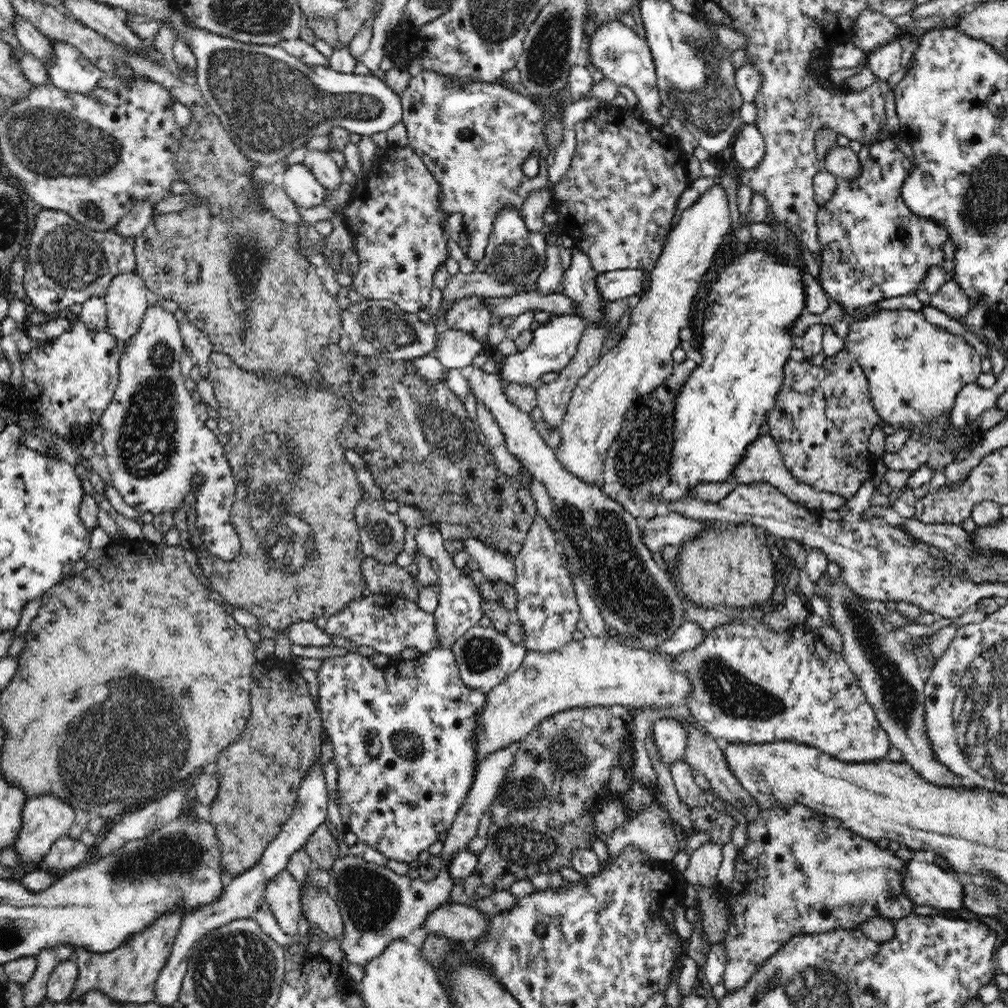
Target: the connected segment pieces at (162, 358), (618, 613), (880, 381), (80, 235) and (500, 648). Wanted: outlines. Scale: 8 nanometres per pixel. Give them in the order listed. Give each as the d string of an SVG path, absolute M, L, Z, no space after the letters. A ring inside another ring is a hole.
M151 296L138 334L127 342L127 348L121 352L117 390L109 408L99 418L102 428L101 444L110 468L111 481L130 508L155 515L162 511L174 512L176 508L183 506L184 497L192 488L194 476L200 474L202 485L194 510L204 546L207 547L208 554L213 553L224 560L232 560L241 549L239 537L230 520L235 499L235 478L228 466L224 445L218 439L218 432L212 434L212 430L206 427L206 420L213 414L212 411L208 404L191 395L184 385L185 379L180 373L180 358L185 350L179 321L174 313L165 310L162 305L156 306L155 301L155 297Z
M473 367L467 381L477 401L482 402L496 417L500 429L506 435L504 442L506 447L518 457L525 470L546 487L551 498L551 527L555 531L555 537L558 538L557 543L562 544L564 548L562 554L566 554L563 560L578 570L579 576L588 585L606 624L610 629L616 628L628 642L638 640L645 647L660 646L664 640L668 640L683 625L682 599L672 586L666 570L660 570L658 564L652 560L652 550L645 544L643 532L640 531L641 522L636 520L632 512L626 511L616 499L604 494L601 487L586 483L558 461L556 450L549 447L537 434L531 416L526 412L522 413L522 410L504 395L504 382L498 372L486 373L482 367Z
M922 309L914 312L904 310L882 310L874 315L868 315L867 320L854 321L849 328L850 332L845 341L846 350L863 368L867 376L871 398L876 413L884 424L897 426L896 430L904 430L911 435L911 428L919 431L933 423L933 418L949 411L962 386L976 381L982 374L980 370L981 354L974 349L962 336L929 324L925 320Z
M40 208L42 212L33 218L32 240L24 250L26 274L22 279L28 305L38 310L64 313L74 304L84 304L92 298L104 298L113 279L120 275L136 272L135 240L136 237L122 236L114 230L94 231L74 220L68 213Z
M473 626L456 640L450 649L456 657L456 663L460 669L460 678L468 684L468 687L480 688L484 694L500 684L517 668L520 668L520 664L527 655L526 647L522 645L522 642L514 644L504 632L493 628L493 626Z

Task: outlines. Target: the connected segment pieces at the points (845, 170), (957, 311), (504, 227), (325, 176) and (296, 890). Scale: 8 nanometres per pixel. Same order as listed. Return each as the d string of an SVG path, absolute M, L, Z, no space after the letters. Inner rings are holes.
M836 144L828 150L826 158L822 161L822 168L832 173L838 179L852 180L862 172L863 165L858 159L858 153L849 146Z
M947 280L940 290L931 296L929 304L944 314L950 315L956 321L965 318L968 312L972 310L972 301L956 285L956 280Z
M502 207L493 220L488 246L484 250L485 274L498 283L514 285L520 289L520 293L516 294L532 293L537 290L540 274L546 270L546 248L546 235L540 231L530 231L518 209Z
M306 150L303 163L327 190L336 190L338 184L343 182L341 175L342 168L332 158L332 154L329 151Z
M286 869L268 882L263 902L271 908L284 934L290 936L298 934L301 915L300 896L300 884Z

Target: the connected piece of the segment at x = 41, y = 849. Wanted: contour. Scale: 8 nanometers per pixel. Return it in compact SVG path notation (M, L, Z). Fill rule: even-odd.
M40 795L27 800L25 810L23 812L23 824L20 828L16 843L12 844L12 847L18 851L18 857L20 857L21 864L30 864L35 862L42 865L45 854L50 850L50 847L60 837L68 835L70 826L74 825L75 809L72 808L59 798L58 795Z

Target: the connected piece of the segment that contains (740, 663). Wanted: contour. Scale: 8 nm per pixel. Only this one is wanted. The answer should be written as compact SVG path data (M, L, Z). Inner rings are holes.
M734 619L731 623L717 626L710 634L705 633L703 641L695 649L682 652L676 658L674 665L676 665L676 669L682 669L682 671L687 672L688 679L692 680L694 690L692 690L692 696L688 700L690 714L700 726L706 728L710 737L714 739L720 738L729 743L746 745L794 741L794 743L800 745L816 748L818 751L824 752L826 755L834 757L834 759L842 760L844 763L874 763L875 760L883 759L892 746L888 733L884 731L879 720L876 719L875 708L866 700L866 695L862 692L854 673L848 667L848 663L844 660L842 653L836 653L835 650L826 648L826 644L820 639L820 635L810 626L807 626L806 621L798 624L791 623L788 629L778 633L768 629L762 620L752 627Z

